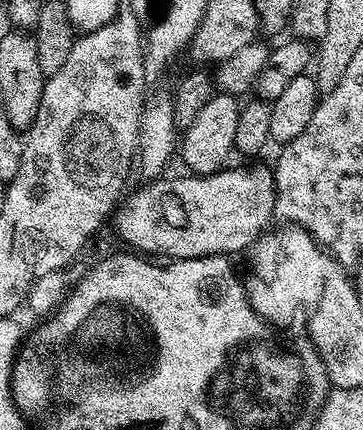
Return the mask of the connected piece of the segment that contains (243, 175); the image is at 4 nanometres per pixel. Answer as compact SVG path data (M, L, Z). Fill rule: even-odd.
M230 168L208 176L182 174L176 180L155 178L144 188L139 188L131 197L128 195L113 213L115 232L128 244L128 249L151 258L192 260L206 256L234 257L234 252L250 249L255 240L263 235L267 222L275 209L275 173L267 168Z

